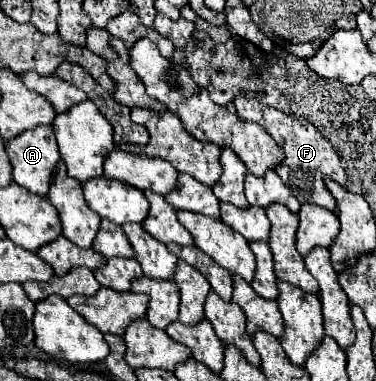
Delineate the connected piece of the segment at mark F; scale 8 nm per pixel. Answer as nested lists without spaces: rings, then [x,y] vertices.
[[[236,98],[234,102],[234,108],[236,108],[236,114],[246,120],[246,122],[256,122],[260,124],[262,128],[266,128],[266,132],[282,146],[286,158],[282,164],[278,164],[278,176],[286,182],[286,186],[292,190],[294,196],[298,196],[298,200],[304,204],[304,202],[314,202],[314,204],[320,204],[328,210],[336,210],[336,200],[332,198],[332,194],[326,190],[324,182],[322,182],[322,176],[328,176],[332,178],[334,182],[338,184],[344,184],[346,182],[346,174],[344,174],[344,168],[340,164],[340,158],[336,154],[336,150],[332,148],[332,144],[320,134],[320,130],[310,122],[306,120],[304,116],[294,116],[294,114],[284,114],[284,112],[278,112],[276,108],[270,108],[270,106],[264,106],[262,102],[258,100],[250,100],[250,98]]]

